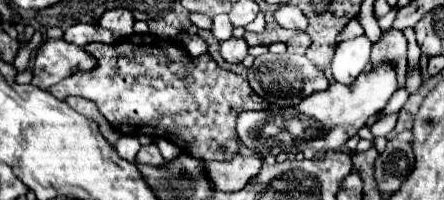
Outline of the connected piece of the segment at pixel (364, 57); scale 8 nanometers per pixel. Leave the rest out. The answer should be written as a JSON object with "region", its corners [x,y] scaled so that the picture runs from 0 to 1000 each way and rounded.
{"region":[[[827,180],[786,200],[786,210],[768,210],[768,230],[759,230],[750,310],[745,310],[750,410],[777,420],[777,430],[795,420],[800,390],[822,340],[822,320],[836,310],[831,270],[836,270],[836,210],[827,200]]]}

